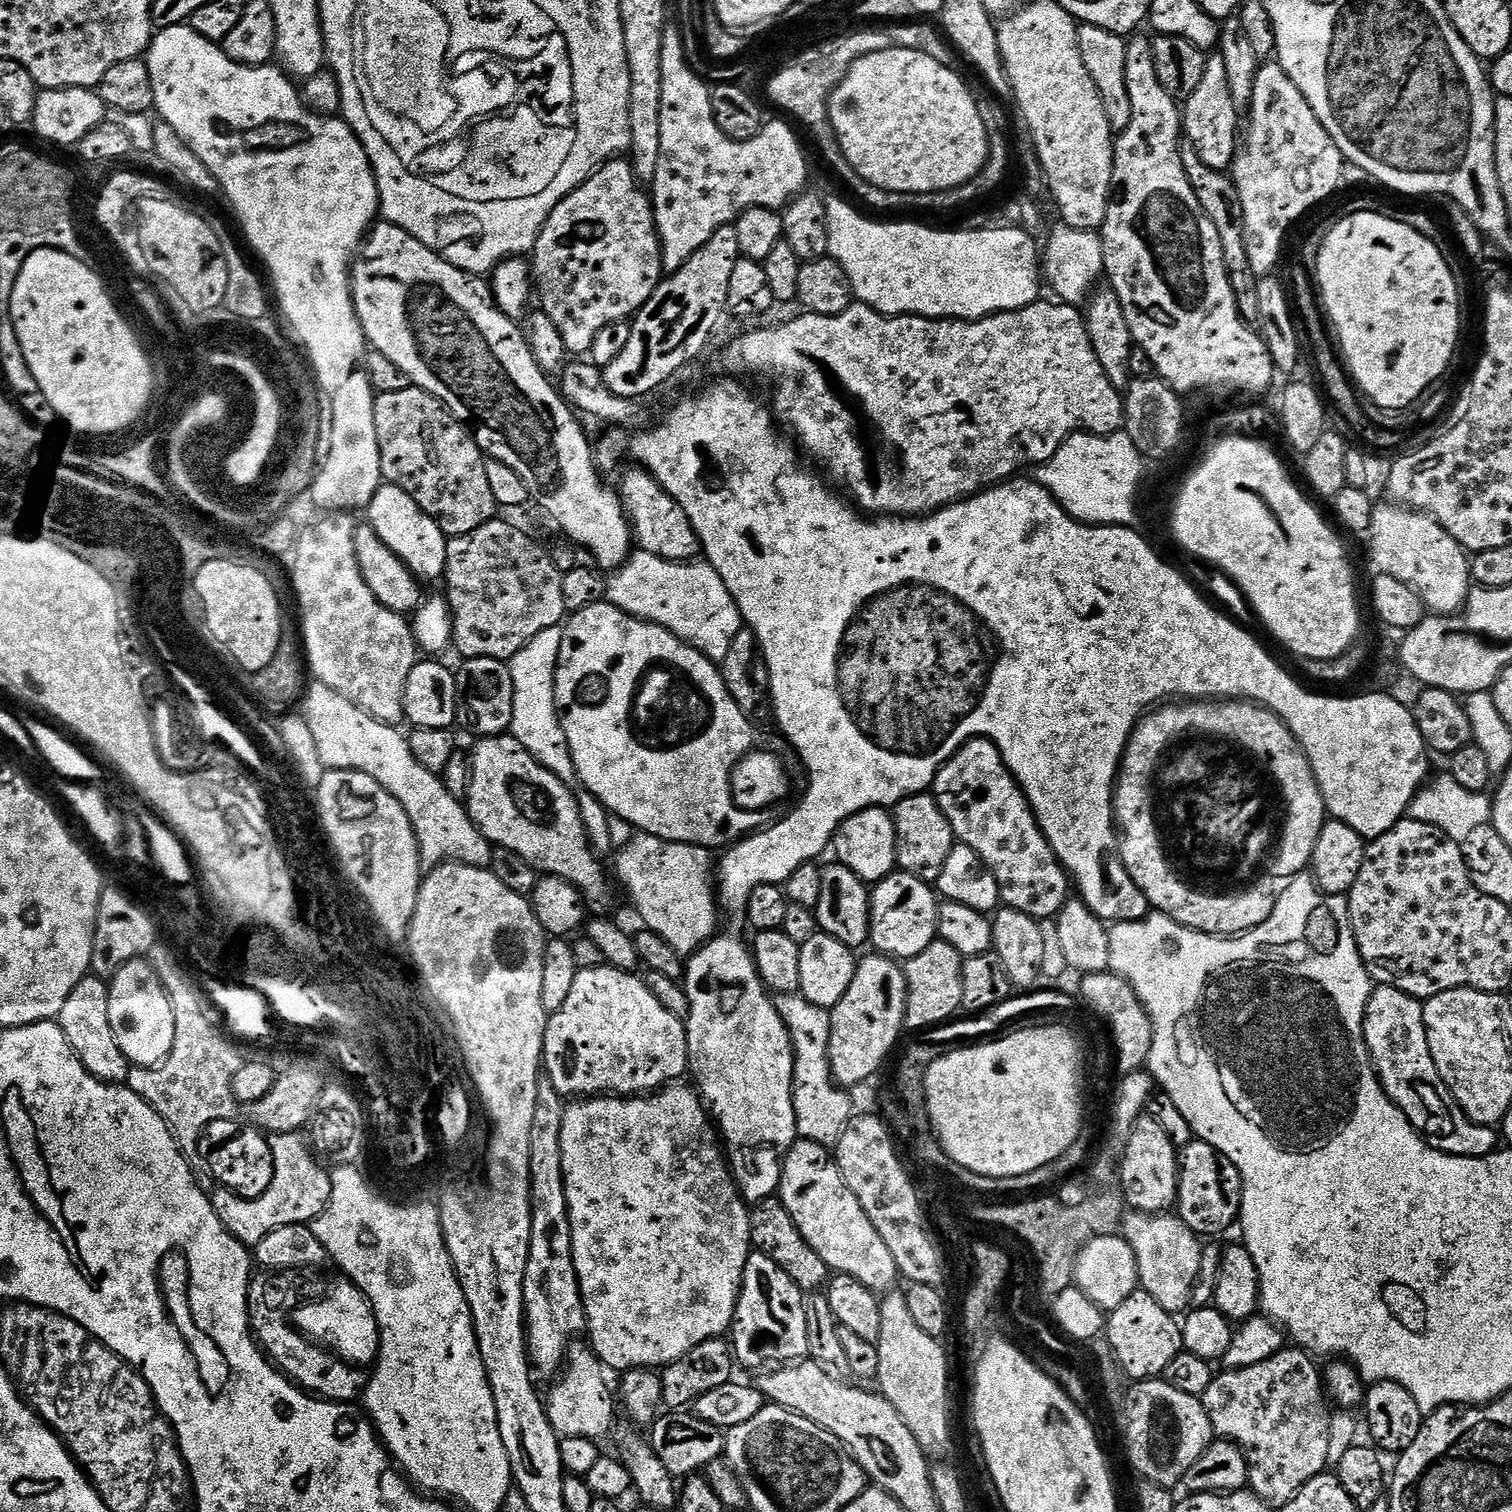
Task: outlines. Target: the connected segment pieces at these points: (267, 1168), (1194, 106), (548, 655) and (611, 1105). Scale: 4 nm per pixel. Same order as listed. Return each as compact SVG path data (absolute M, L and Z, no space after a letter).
M242 1120L214 1121L204 1133L198 1148L201 1153L204 1151L208 1172L220 1183L221 1189L241 1200L253 1200L266 1194L266 1190L270 1190L270 1182L274 1182L274 1154L269 1137L259 1127L243 1124Z
M1212 54L1204 61L1202 82L1198 90L1190 94L1182 104L1182 132L1186 143L1198 154L1198 158L1210 171L1224 174L1231 169L1238 148L1238 128L1236 132L1238 110L1232 101L1232 95L1226 82L1226 62L1219 54Z
M559 627L538 634L516 656L512 657L510 667L514 688L514 710L512 714L511 735L517 742L524 740L522 746L528 744L524 751L536 748L538 756L544 756L544 766L556 773L565 784L572 786L577 783L576 767L572 761L572 752L568 749L568 740L560 740L561 732L556 727L562 724L556 706L556 670L552 656L560 658L560 642L562 632Z
M665 1086L639 1098L621 1098L604 1094L599 1098L576 1098L563 1109L561 1118L561 1170L564 1194L568 1203L572 1227L572 1254L580 1296L584 1303L587 1335L592 1335L590 1347L605 1369L617 1368L623 1374L634 1368L660 1370L678 1358L690 1354L694 1346L723 1337L736 1318L736 1301L740 1298L740 1283L752 1247L752 1218L749 1205L739 1188L726 1159L725 1149L718 1139L718 1128L703 1099L691 1087Z

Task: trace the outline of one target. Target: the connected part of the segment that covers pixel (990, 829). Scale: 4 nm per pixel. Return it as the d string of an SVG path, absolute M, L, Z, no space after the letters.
M987 738L968 741L941 768L936 776L935 787L945 788L952 795L953 802L960 807L960 817L955 817L954 820L955 827L959 829L959 839L968 847L973 848L976 855L988 865L1000 886L1003 903L1009 908L1039 920L1057 917L1070 899L1070 893L1068 893L1070 877L1065 872L1060 859L1057 858L1052 843L1040 829L1040 823L1036 821L1036 813L1032 811L1028 797L1009 768L999 745Z

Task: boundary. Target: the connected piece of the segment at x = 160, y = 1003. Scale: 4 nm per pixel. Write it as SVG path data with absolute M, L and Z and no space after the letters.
M147 959L132 960L117 970L108 984L110 1028L129 1065L140 1070L156 1070L168 1059L176 1041L172 1000L160 974Z

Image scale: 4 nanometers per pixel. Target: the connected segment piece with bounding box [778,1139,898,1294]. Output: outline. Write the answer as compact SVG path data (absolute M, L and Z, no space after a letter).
M797 1139L796 1143L788 1149L780 1165L778 1199L790 1214L790 1218L794 1218L794 1226L798 1226L802 1238L806 1238L810 1246L814 1246L818 1258L822 1258L822 1262L826 1262L833 1273L858 1278L862 1286L877 1294L883 1293L885 1291L883 1288L887 1284L898 1280L894 1254L886 1250L886 1242L882 1242L882 1234L878 1234L870 1218L866 1218L866 1210L862 1210L858 1198L854 1198L854 1190L846 1186L846 1178L842 1178L833 1153L825 1145Z

